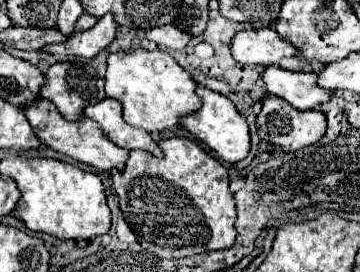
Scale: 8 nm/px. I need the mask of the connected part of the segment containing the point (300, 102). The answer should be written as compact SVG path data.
M269 66L261 78L269 94L287 100L297 110L313 110L333 96L317 84L319 76L315 72L289 72L279 66Z

